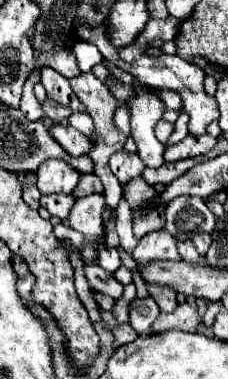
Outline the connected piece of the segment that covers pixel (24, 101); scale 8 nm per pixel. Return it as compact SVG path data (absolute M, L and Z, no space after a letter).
M39 68L33 69L31 74L29 74L23 87L20 109L25 114L26 118L32 122L42 119L44 126L50 131L53 127L53 122L45 116L41 104L33 93L34 85L40 82L40 75Z

